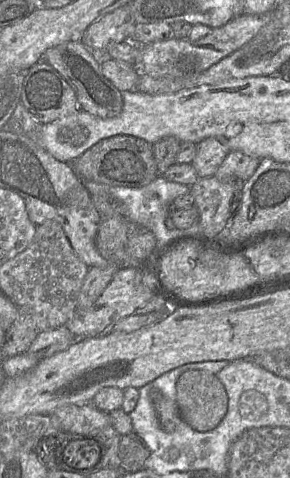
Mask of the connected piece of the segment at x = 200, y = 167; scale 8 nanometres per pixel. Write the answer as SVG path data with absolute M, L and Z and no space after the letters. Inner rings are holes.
M206 138L197 144L196 155L191 162L200 179L214 176L229 149L216 138Z

